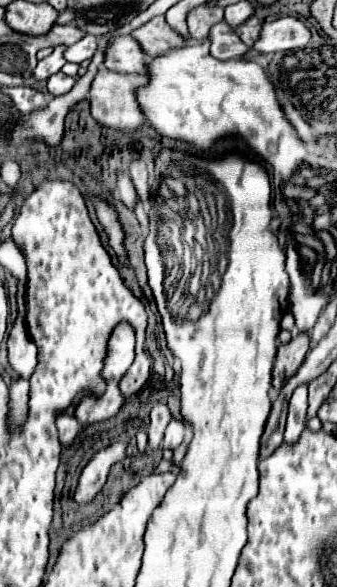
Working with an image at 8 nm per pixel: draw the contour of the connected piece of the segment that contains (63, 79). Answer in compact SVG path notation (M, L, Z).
M54 73L50 79L48 79L48 91L54 95L54 97L58 97L58 95L66 95L72 87L74 87L74 83L76 83L76 79L72 79L72 77L68 77L68 75L64 75L64 73Z

